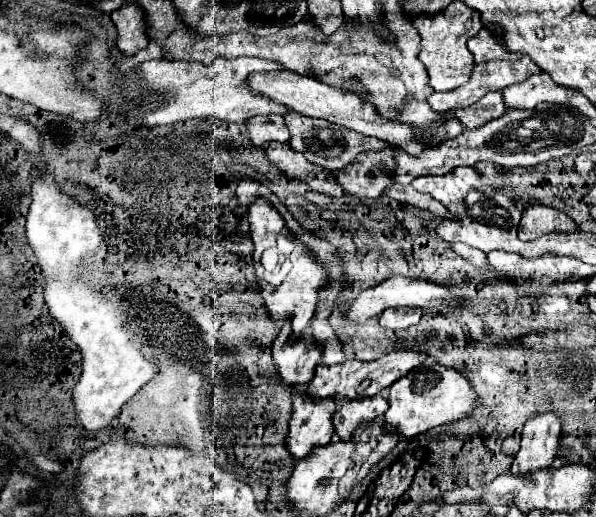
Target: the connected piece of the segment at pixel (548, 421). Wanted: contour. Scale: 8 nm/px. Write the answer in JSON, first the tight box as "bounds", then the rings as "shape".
{"bounds":[511,407,561,475],"shape":[[[547,407],[535,413],[521,431],[521,449],[511,465],[513,475],[529,475],[535,469],[549,467],[557,455],[561,437],[561,417],[555,409]]]}

